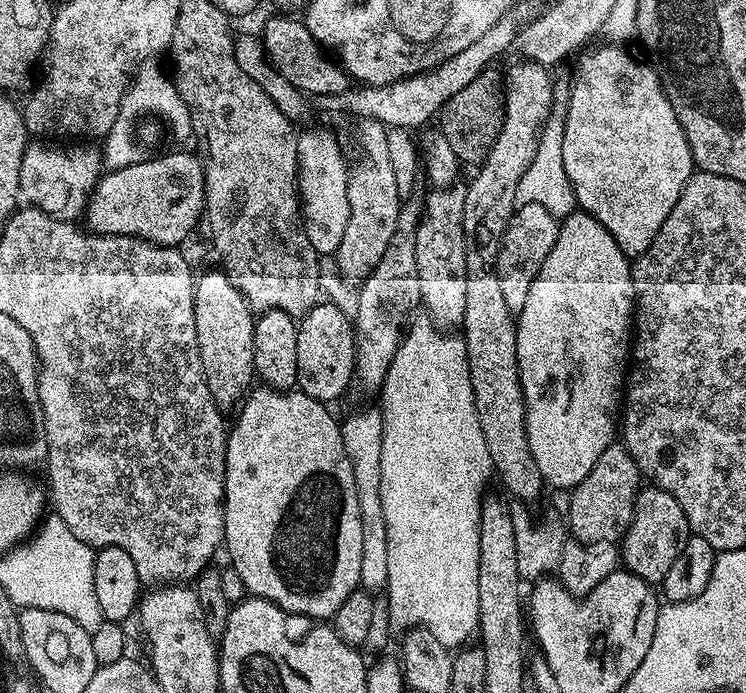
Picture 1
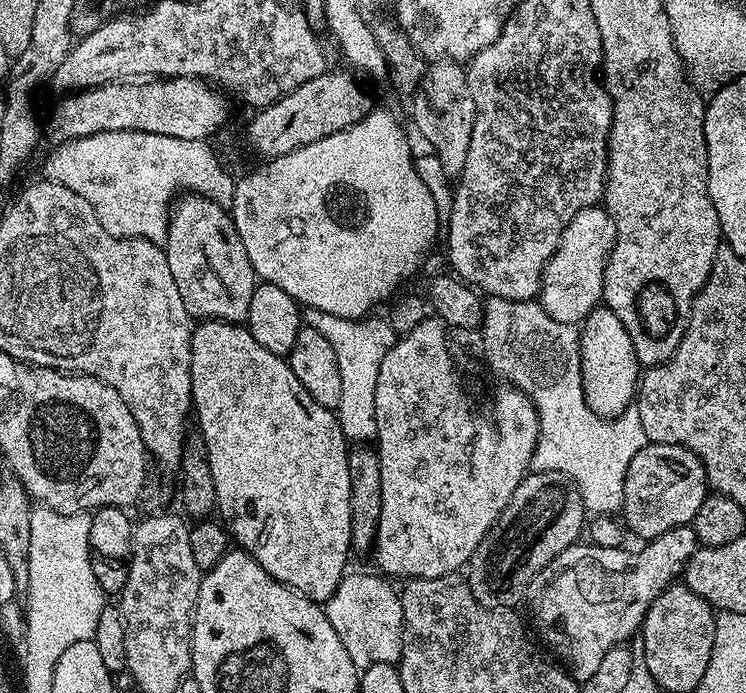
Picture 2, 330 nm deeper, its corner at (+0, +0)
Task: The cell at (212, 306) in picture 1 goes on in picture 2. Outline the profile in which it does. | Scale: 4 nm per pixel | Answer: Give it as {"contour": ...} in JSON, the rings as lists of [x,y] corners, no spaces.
{"contour":[[[199,194],[181,195],[171,209],[168,218],[168,241],[162,247],[166,262],[170,262],[170,274],[178,286],[178,294],[182,294],[182,306],[186,306],[193,321],[225,320],[227,324],[237,326],[247,321],[250,298],[254,298],[258,277],[254,266],[250,266],[250,258],[246,258],[246,246],[242,246],[242,238],[238,238],[238,230],[229,209],[218,206],[210,202],[210,198]]]}

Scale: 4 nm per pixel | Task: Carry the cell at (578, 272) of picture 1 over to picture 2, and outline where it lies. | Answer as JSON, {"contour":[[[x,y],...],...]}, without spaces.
{"contour":[[[597,306],[580,328],[580,373],[584,397],[594,414],[611,418],[622,414],[635,401],[640,387],[642,366],[634,354],[634,342],[626,334],[626,326],[618,322],[607,306]]]}

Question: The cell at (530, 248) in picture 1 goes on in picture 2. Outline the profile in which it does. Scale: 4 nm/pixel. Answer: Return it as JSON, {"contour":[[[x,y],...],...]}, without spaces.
{"contour":[[[602,206],[578,210],[578,214],[574,214],[574,218],[570,218],[550,262],[544,267],[544,276],[540,280],[538,302],[546,310],[546,314],[550,314],[550,318],[554,318],[554,322],[579,325],[601,303],[604,295],[604,267],[615,241],[614,222],[608,211]]]}

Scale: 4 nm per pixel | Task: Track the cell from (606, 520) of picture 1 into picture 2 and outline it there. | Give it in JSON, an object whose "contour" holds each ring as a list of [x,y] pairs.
{"contour":[[[649,442],[634,454],[627,467],[620,511],[623,523],[631,535],[636,534],[644,542],[667,530],[687,527],[709,490],[705,468],[689,448],[680,444]]]}

